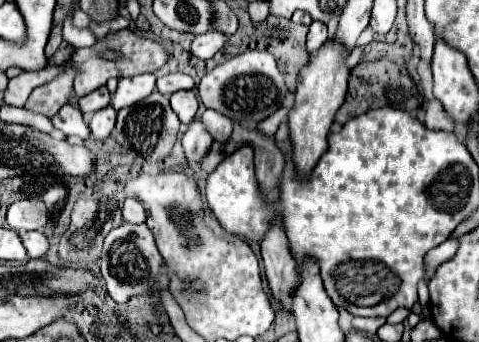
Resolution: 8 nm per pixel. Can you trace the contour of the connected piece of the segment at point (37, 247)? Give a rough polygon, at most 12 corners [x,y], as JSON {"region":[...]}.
{"region":[[21,232],[29,258],[41,258],[49,250],[43,232]]}

